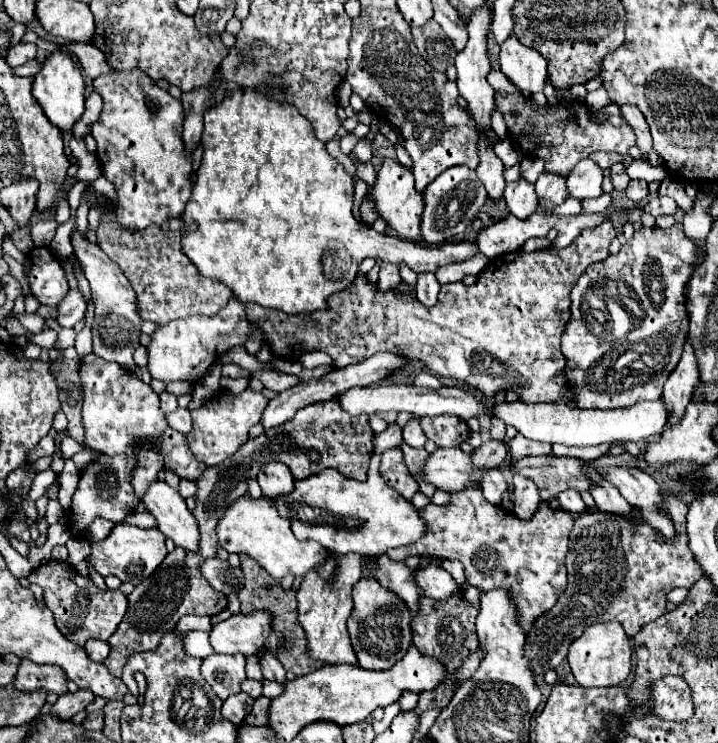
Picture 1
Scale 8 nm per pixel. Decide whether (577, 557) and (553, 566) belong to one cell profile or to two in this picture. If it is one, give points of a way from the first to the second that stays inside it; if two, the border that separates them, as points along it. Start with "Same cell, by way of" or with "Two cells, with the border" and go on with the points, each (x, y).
Two cells, with the border (538, 619), (555, 606), (555, 603), (557, 603), (559, 597), (566, 589), (568, 577), (564, 558), (569, 550), (569, 535), (574, 525), (575, 517)

